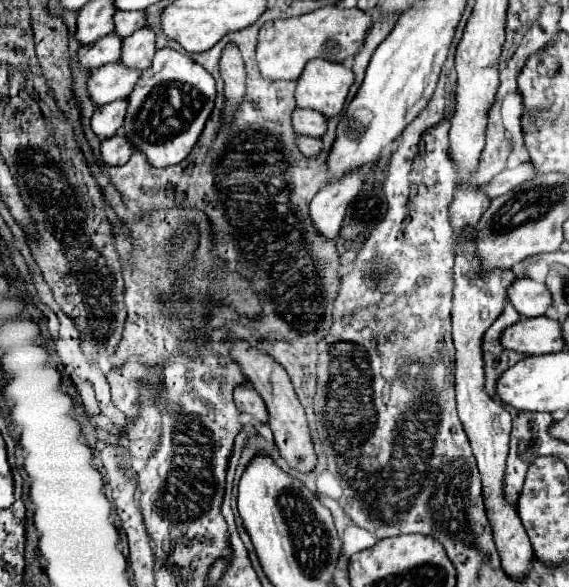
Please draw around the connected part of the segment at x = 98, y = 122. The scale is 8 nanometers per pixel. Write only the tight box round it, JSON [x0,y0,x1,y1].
[91,99,127,137]

